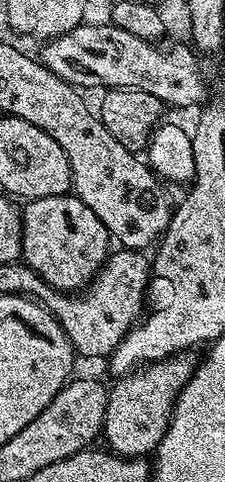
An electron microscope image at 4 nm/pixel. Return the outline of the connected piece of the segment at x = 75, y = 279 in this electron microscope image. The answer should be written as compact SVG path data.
M66 195L64 197L36 197L35 200L28 202L21 209L21 255L24 264L30 265L41 278L45 280L46 285L52 289L60 289L62 291L80 291L92 281L93 276L104 265L106 257L111 252L111 238L109 232L103 227L103 223L99 219L99 215L95 215L95 211L91 211L91 207L87 207L87 203L83 203L76 195Z

